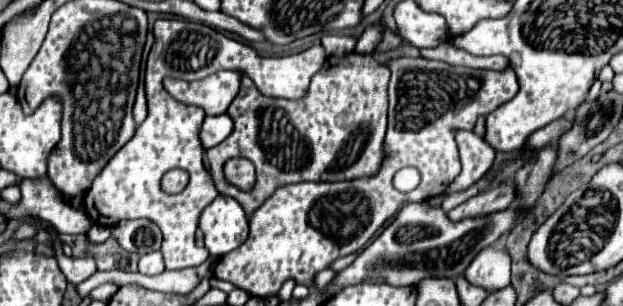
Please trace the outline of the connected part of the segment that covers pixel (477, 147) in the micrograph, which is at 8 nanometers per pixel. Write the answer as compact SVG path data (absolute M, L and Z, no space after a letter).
M460 129L454 133L454 137L456 137L456 143L460 149L462 173L454 179L452 185L448 185L448 189L442 195L436 195L428 201L428 205L432 205L432 207L440 207L442 199L448 197L450 193L472 187L494 165L496 153L492 147L486 145L486 141L482 137L476 137L472 131L460 131Z

